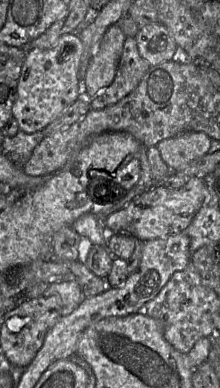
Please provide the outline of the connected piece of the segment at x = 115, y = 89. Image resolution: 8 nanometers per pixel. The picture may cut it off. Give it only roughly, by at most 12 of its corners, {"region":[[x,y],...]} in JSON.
{"region":[[126,37],[112,83],[90,109],[114,105],[132,92],[150,65]]}

